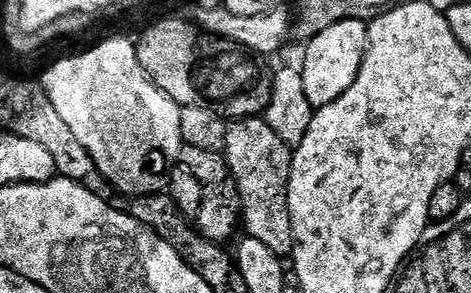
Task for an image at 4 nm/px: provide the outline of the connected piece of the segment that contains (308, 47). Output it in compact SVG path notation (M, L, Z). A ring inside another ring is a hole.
M340 21L335 27L327 27L313 40L304 46L305 62L299 65L303 79L303 91L307 91L307 99L313 104L314 110L327 107L343 91L355 83L359 75L359 67L365 58L365 49L369 45L369 26L363 21Z

